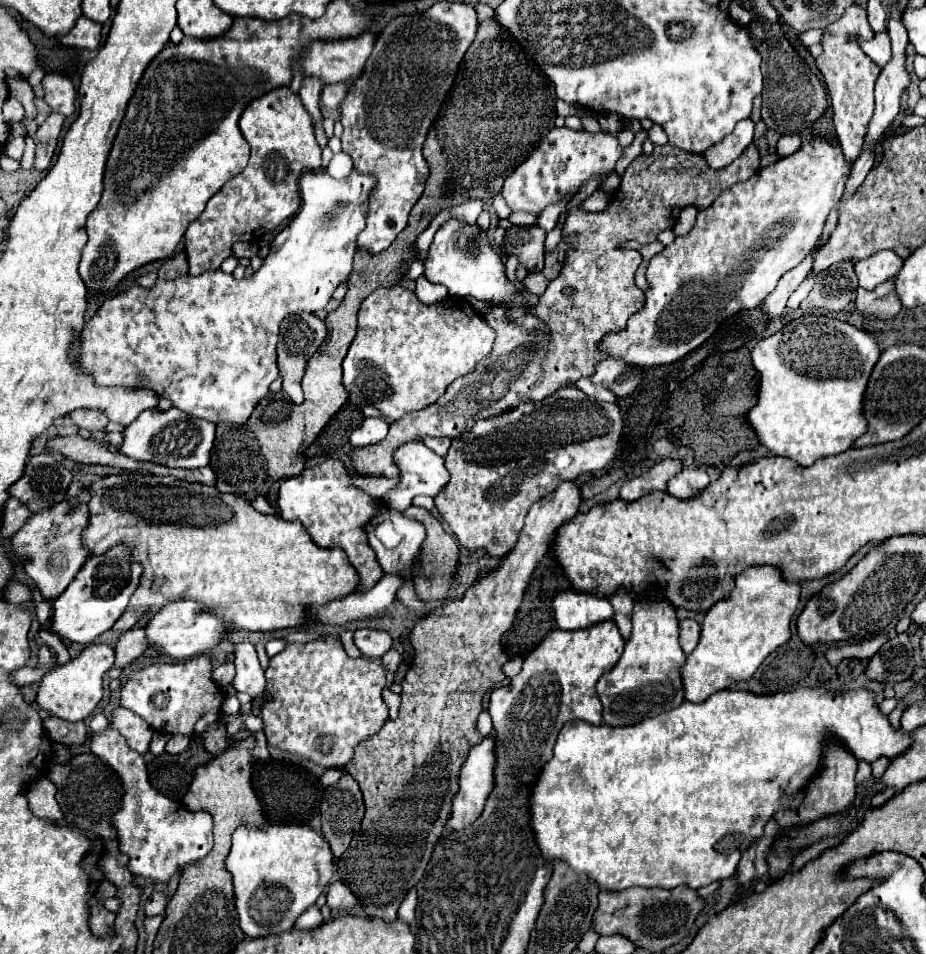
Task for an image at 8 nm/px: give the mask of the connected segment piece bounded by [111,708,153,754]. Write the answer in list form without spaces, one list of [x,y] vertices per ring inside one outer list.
[[[115,708],[111,726],[115,730],[119,730],[127,738],[127,744],[131,748],[135,748],[139,754],[149,752],[153,730],[151,730],[151,726],[147,726],[147,722],[143,718],[139,718],[137,714],[133,714],[127,708]]]

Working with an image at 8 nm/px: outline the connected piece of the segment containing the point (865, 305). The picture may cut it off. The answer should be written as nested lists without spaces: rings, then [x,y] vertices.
[[[889,278],[887,282],[879,284],[873,292],[857,288],[857,310],[877,316],[881,320],[893,318],[901,310],[899,296],[895,294],[895,280]]]

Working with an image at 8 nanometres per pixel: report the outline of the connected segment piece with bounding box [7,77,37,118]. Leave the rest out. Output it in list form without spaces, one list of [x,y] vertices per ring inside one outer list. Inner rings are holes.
[[[15,77],[8,79],[7,83],[9,94],[15,96],[17,100],[21,100],[21,104],[25,108],[25,114],[33,118],[37,112],[35,112],[35,94],[33,94],[29,82],[21,77]]]

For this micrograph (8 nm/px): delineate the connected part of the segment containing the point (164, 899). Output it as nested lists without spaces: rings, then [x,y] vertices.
[[[155,892],[155,894],[151,894],[151,900],[149,900],[149,904],[145,904],[145,914],[147,914],[147,916],[165,914],[167,902],[169,902],[169,896],[167,896],[165,892]]]

